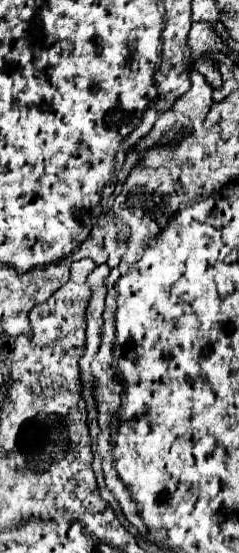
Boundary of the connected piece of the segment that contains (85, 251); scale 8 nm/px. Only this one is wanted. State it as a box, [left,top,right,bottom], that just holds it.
[69,226,107,266]

